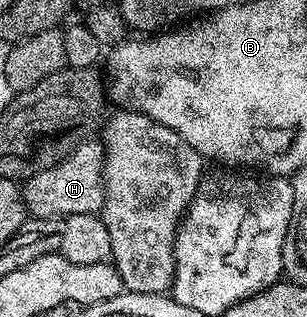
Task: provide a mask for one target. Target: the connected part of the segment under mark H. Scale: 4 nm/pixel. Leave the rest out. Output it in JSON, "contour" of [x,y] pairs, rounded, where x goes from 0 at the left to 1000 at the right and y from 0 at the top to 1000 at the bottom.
{"contour":[[[296,432],[231,476],[169,533],[143,533],[81,568],[72,628],[85,662],[114,694],[189,697],[218,678],[287,672],[316,678],[339,634],[339,508],[345,470],[316,435]]]}

